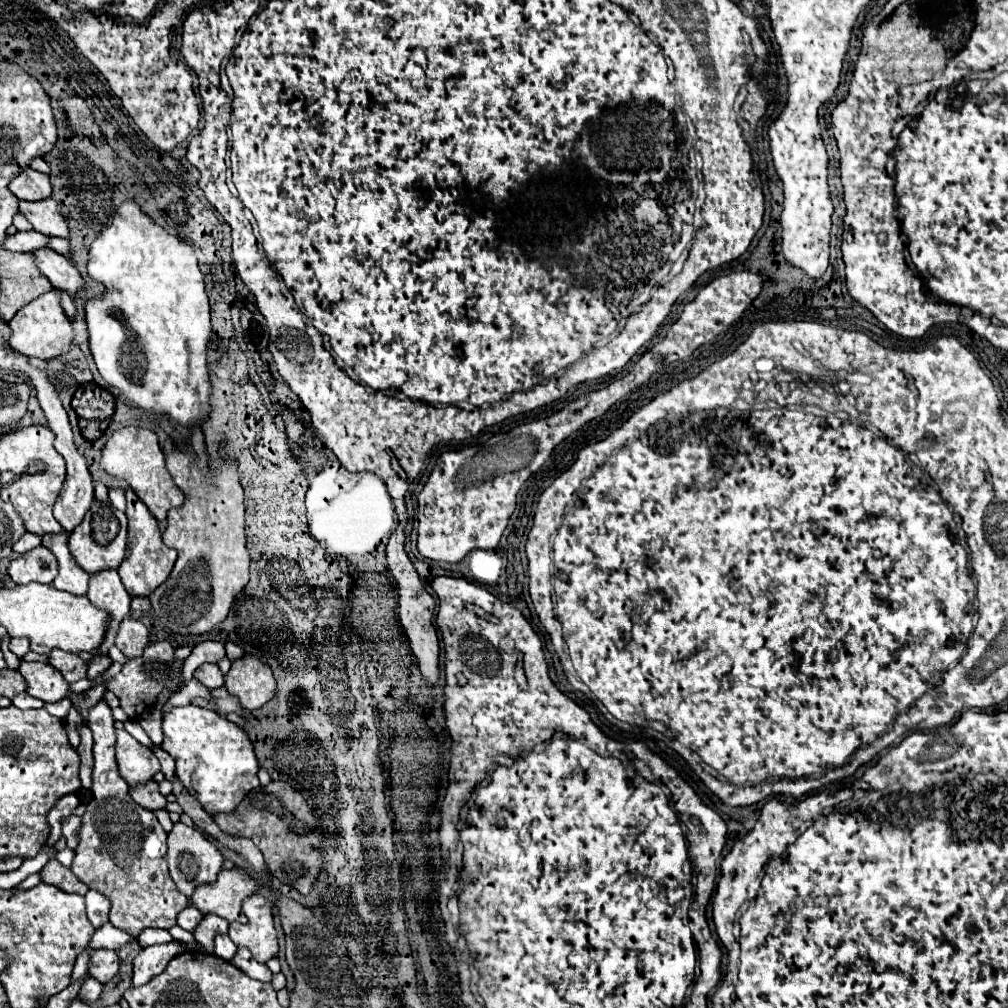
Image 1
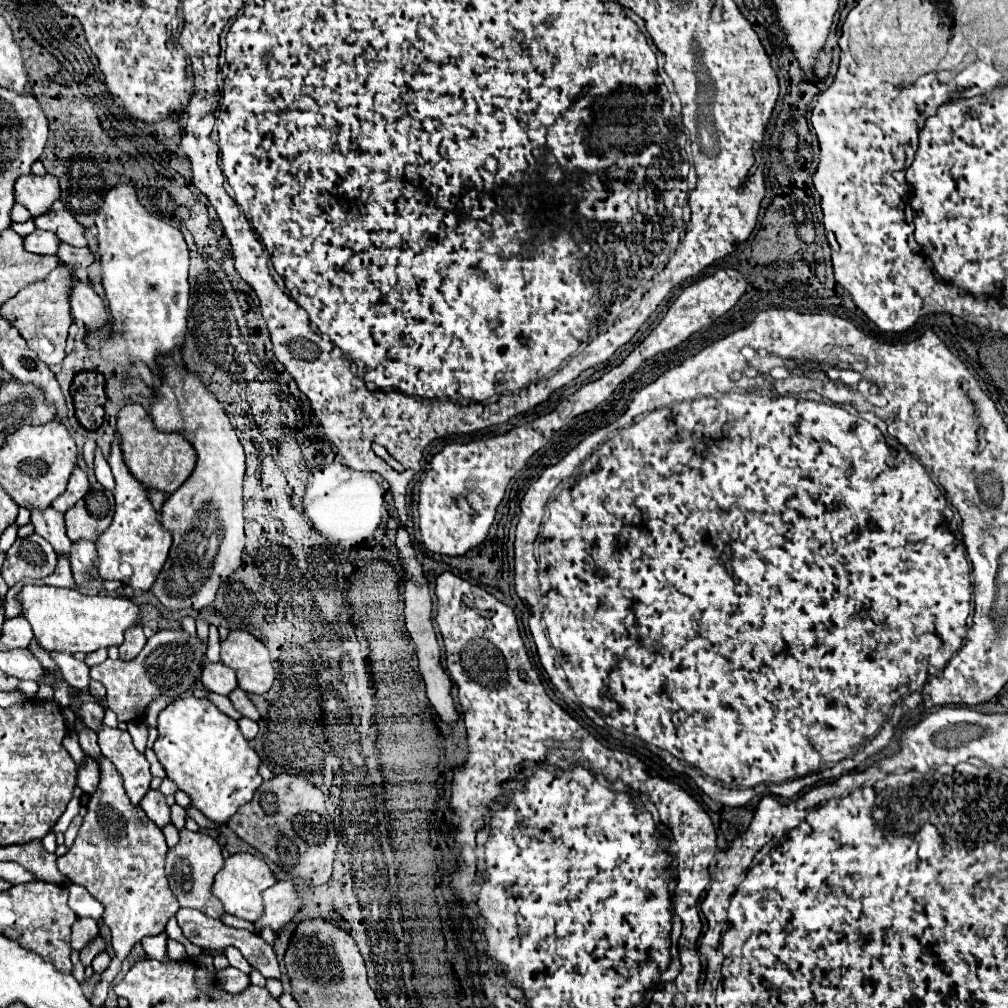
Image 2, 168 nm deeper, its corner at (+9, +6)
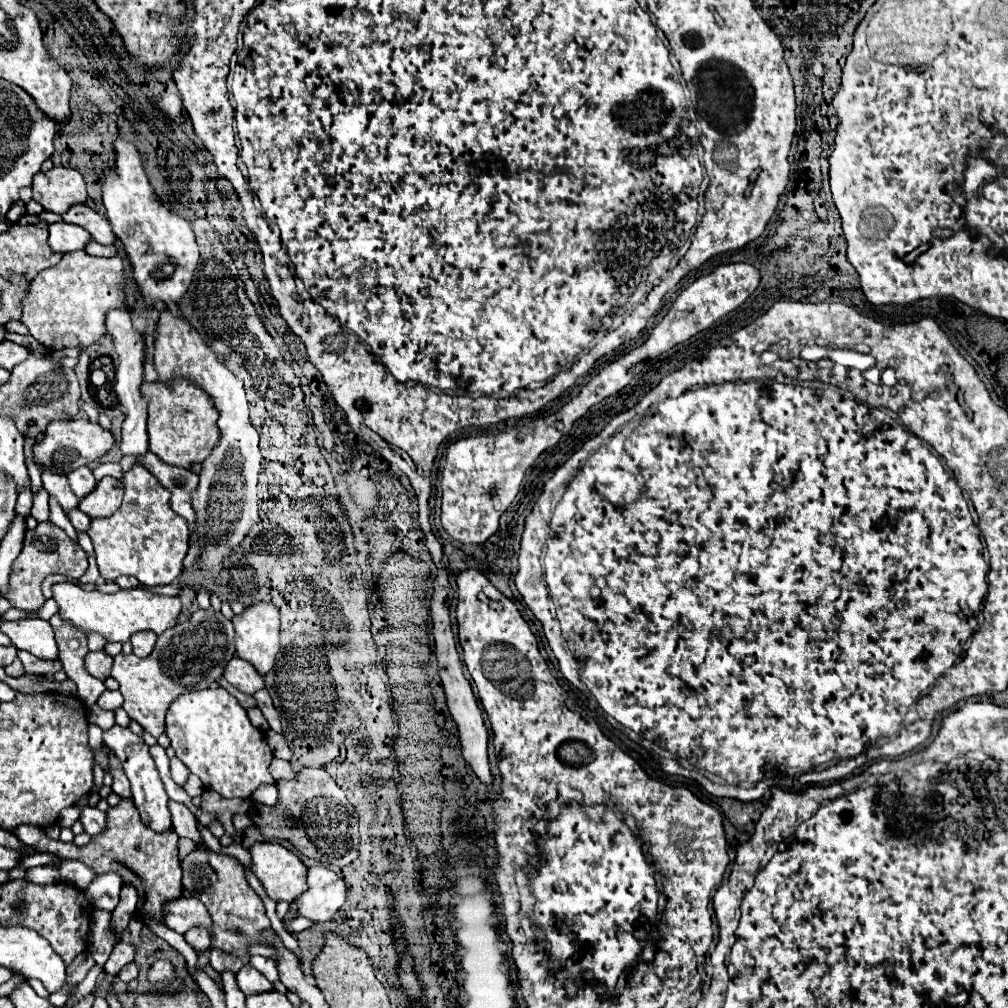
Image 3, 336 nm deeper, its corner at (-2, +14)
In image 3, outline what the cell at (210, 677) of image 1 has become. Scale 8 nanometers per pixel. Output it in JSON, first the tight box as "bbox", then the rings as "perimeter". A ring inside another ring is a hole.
{"bbox":[224,658,264,696],"perimeter":[[[232,658],[232,662],[228,662],[224,678],[234,688],[238,688],[240,692],[250,694],[250,696],[254,692],[258,692],[260,688],[264,688],[264,678],[256,672],[256,668],[250,662],[246,662],[242,658]]]}

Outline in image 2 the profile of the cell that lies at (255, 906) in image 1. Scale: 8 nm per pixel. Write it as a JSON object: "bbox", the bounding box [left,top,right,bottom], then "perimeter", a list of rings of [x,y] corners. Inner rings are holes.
{"bbox":[253,880,303,932],"perimeter":[[[289,880],[277,882],[275,886],[263,892],[263,914],[259,920],[253,922],[255,932],[261,932],[263,928],[271,928],[277,932],[301,908],[303,908],[303,900],[297,896],[293,884]]]}

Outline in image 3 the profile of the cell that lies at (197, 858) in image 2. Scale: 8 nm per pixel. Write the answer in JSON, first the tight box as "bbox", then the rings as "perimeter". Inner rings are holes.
{"bbox":[182,848,270,974],"perimeter":[[[196,848],[182,862],[182,874],[184,888],[206,906],[212,918],[210,966],[216,972],[238,974],[238,970],[250,962],[248,948],[254,944],[266,944],[262,934],[270,928],[264,904],[258,894],[248,886],[242,864],[232,856],[216,854],[206,848]]]}

